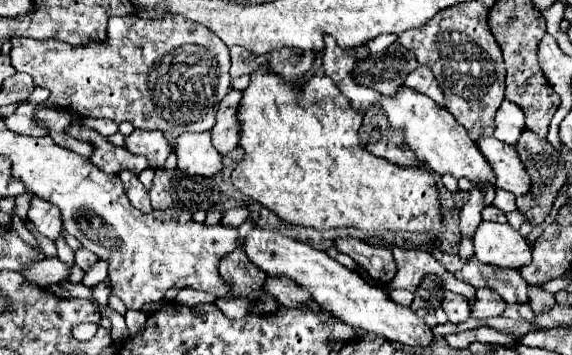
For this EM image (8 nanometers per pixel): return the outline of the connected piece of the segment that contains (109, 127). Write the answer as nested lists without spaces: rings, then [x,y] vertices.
[[[82,118],[82,124],[88,128],[94,128],[102,132],[104,136],[112,136],[118,132],[118,124],[114,120],[94,120],[94,118]]]

